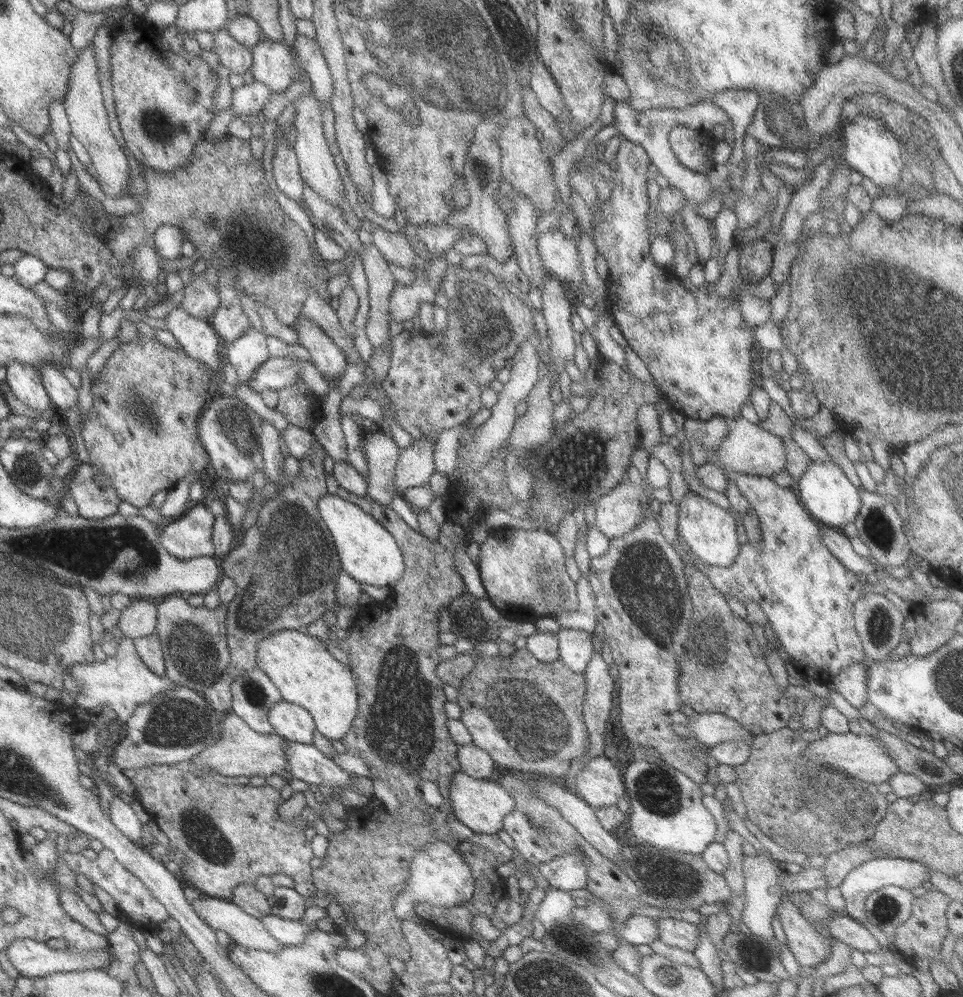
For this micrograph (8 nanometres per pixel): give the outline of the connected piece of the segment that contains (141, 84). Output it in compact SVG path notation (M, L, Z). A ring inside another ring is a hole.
M141 22L140 28L138 28L137 33L135 34L136 39L134 39L130 34L122 34L120 38L113 42L110 46L109 50L109 74L111 75L111 89L112 96L114 102L114 109L116 118L119 123L119 128L123 135L123 140L125 141L125 146L127 150L129 150L129 154L135 158L137 164L140 167L147 167L147 169L151 169L151 171L155 171L155 173L169 173L169 171L173 171L173 169L177 167L181 167L181 165L185 165L185 163L189 162L191 159L191 153L194 152L195 146L199 141L203 141L203 132L207 133L207 126L214 115L217 114L215 108L213 108L213 102L211 102L211 95L213 95L213 91L215 91L215 87L217 87L218 80L217 74L213 75L212 71L207 66L207 62L201 59L199 56L194 56L192 53L189 53L185 50L183 52L172 52L168 50L168 52L161 52L161 56L155 56L155 52L149 48L149 40L145 38L145 25Z

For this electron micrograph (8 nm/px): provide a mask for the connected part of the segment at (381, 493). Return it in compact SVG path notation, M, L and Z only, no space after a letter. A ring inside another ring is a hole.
M376 426L363 431L361 447L367 466L364 478L367 497L375 504L387 506L398 493L393 486L393 474L400 448L383 427Z

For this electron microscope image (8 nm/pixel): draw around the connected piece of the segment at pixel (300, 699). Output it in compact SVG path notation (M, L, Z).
M301 630L277 631L259 640L255 656L255 665L275 685L282 700L310 713L315 731L327 740L345 736L357 712L353 676L318 639Z

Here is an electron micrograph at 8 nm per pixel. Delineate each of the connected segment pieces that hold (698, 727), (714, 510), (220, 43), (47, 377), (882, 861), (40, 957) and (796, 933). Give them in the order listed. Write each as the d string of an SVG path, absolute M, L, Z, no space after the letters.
M714 712L696 713L687 717L685 728L693 736L693 743L702 744L707 748L727 741L747 741L750 744L754 736L735 720Z
M689 490L677 502L677 506L676 530L684 548L693 553L703 566L711 568L730 566L740 547L737 543L734 514L711 504L710 501Z
M221 28L213 35L213 54L217 62L225 67L231 76L241 77L251 66L250 49L245 48L231 38L227 29Z
M53 364L43 365L37 368L37 371L53 409L67 411L77 406L78 389L63 377L60 367Z
M891 856L873 857L858 864L857 867L849 871L849 873L843 877L843 880L841 880L837 888L844 901L846 916L864 925L875 940L877 940L877 943L881 945L882 949L888 950L889 944L887 944L887 939L881 930L875 928L875 926L871 926L871 924L865 920L865 912L863 912L863 902L865 898L875 892L875 890L879 890L879 888L884 888L885 886L897 886L902 890L910 892L911 889L921 886L923 882L927 882L927 880L929 880L929 878L927 878L927 869L918 862L893 858Z
M30 938L13 940L5 947L4 952L19 976L27 978L39 978L63 971L97 970L110 962L107 949L91 953L75 953L64 947L53 949L44 942Z
M786 898L778 904L775 912L785 935L785 946L804 971L826 962L833 944L830 937L817 932Z

